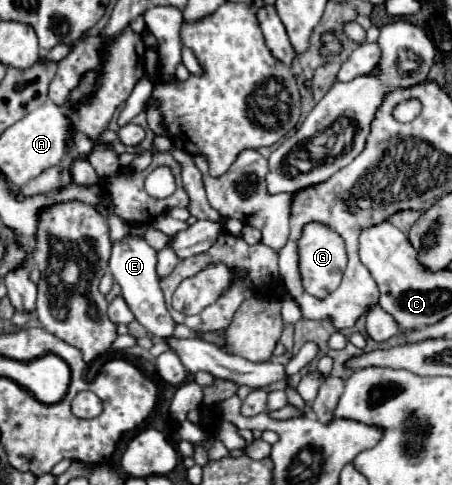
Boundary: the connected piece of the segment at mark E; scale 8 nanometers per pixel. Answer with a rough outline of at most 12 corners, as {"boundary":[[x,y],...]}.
{"boundary":[[128,235],[112,247],[110,273],[154,339],[174,333],[158,251]]}

